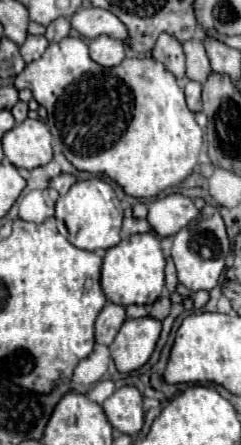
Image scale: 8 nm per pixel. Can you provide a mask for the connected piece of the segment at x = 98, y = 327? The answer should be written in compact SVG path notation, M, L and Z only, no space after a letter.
M107 303L95 321L95 341L103 345L111 345L123 321L125 321L125 307Z

